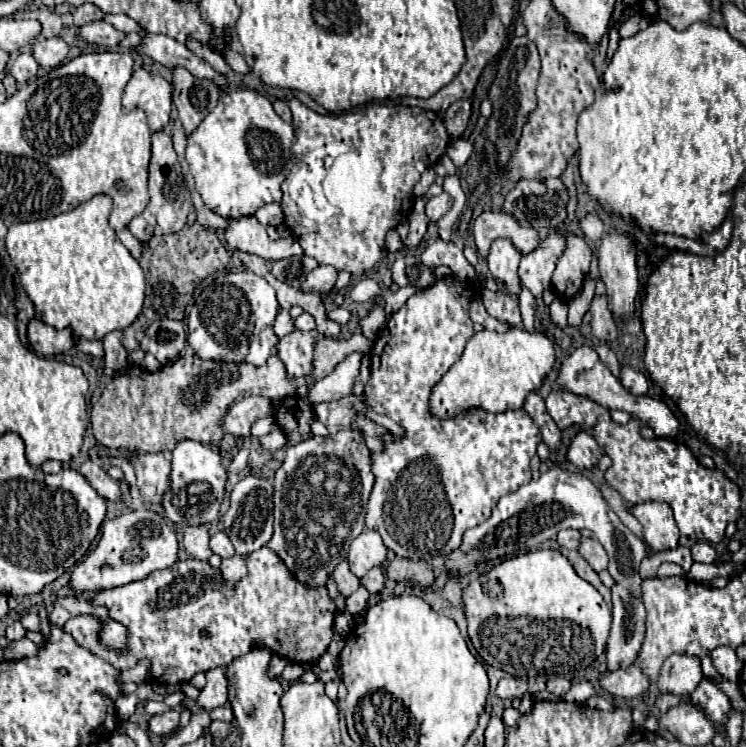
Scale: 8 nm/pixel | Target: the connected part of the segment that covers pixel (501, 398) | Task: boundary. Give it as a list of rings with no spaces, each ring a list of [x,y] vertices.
[[[509,329],[507,333],[495,333],[495,331],[481,331],[475,333],[469,341],[467,347],[461,355],[461,359],[443,375],[443,379],[433,387],[431,393],[431,413],[437,417],[453,417],[469,407],[481,407],[485,411],[491,413],[499,413],[499,411],[517,411],[523,407],[525,397],[533,391],[539,391],[545,377],[553,371],[557,363],[557,353],[553,347],[553,341],[539,331],[525,331],[525,329]]]

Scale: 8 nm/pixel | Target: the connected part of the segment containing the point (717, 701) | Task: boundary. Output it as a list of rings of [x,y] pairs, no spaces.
[[[704,678],[691,694],[692,701],[699,703],[715,723],[728,720],[729,699],[711,681]]]

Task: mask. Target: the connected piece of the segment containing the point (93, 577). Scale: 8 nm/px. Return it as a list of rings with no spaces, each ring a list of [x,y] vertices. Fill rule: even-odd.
[[[131,511],[121,517],[115,517],[105,523],[103,535],[97,543],[97,549],[91,551],[71,573],[69,585],[75,587],[77,591],[103,591],[111,587],[121,587],[131,581],[139,581],[147,577],[149,573],[157,569],[169,569],[177,561],[177,537],[173,527],[167,523],[167,519],[155,511]],[[133,535],[139,543],[143,543],[145,557],[139,563],[125,563],[121,559],[123,551],[127,549],[129,543],[133,543]]]

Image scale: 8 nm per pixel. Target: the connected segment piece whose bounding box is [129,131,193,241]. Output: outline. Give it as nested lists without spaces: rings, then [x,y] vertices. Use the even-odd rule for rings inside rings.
[[[159,131],[151,135],[151,165],[149,165],[149,205],[145,207],[145,211],[141,215],[137,215],[135,219],[131,219],[129,223],[129,231],[139,239],[139,241],[147,241],[153,235],[169,235],[169,233],[177,233],[185,223],[187,223],[187,215],[193,209],[191,203],[191,195],[189,189],[185,185],[185,179],[181,175],[181,167],[171,143],[171,135],[167,131]]]

